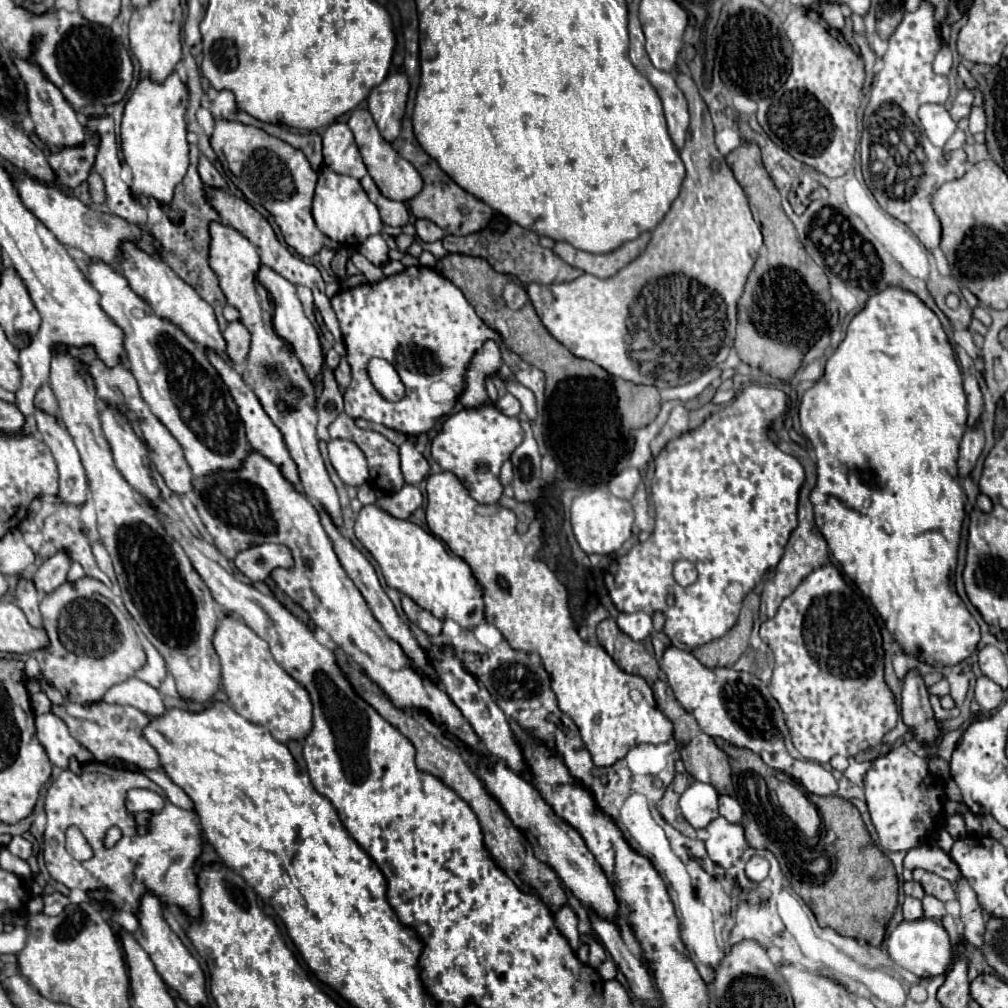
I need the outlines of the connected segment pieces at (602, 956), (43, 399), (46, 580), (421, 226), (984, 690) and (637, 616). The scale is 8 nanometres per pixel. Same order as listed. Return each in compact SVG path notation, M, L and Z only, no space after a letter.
M582 935L582 943L586 943L586 945L590 947L588 965L594 967L594 969L598 969L598 967L606 961L606 951L604 951L604 947L602 947L600 943L596 943L596 941L594 941L592 937L588 937L588 935Z
M42 385L42 387L38 389L34 403L36 403L36 407L44 409L46 413L56 413L56 407L58 407L58 403L56 403L56 399L54 399L54 393L52 393L52 389L50 389L48 385Z
M58 551L56 555L44 559L44 563L38 567L34 575L34 583L38 591L52 593L56 587L66 583L66 573L70 569L70 557L66 551Z
M418 219L416 221L416 236L423 242L432 243L442 240L444 231L436 223L430 223L428 219Z
M982 675L976 683L976 701L982 707L982 711L994 711L1002 705L1004 691L994 681Z
M620 613L616 623L626 635L636 641L646 639L652 633L652 617L646 613Z

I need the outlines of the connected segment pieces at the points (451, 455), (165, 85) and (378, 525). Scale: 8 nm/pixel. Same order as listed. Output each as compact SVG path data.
M482 405L474 409L462 409L450 415L438 435L432 439L432 459L444 469L454 473L460 483L470 491L478 503L498 503L502 495L500 467L522 443L524 431L516 417L508 417L496 409L496 405Z
M170 73L162 83L150 77L140 79L124 107L120 145L124 163L132 169L134 189L144 197L154 197L160 203L170 203L176 183L182 181L188 167L188 141L186 141L186 113L188 87L180 81L178 73Z
M366 505L356 517L354 531L358 541L376 559L386 585L408 595L422 609L430 611L438 619L454 619L458 625L470 629L484 621L482 587L472 577L470 567L456 555L444 551L440 539L412 521L402 521L376 505Z

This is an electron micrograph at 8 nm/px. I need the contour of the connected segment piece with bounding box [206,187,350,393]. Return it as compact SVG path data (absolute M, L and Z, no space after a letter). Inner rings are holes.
M206 187L206 201L218 211L218 215L222 217L222 221L224 223L228 223L230 227L234 227L236 231L240 231L252 245L256 245L256 249L258 249L258 253L260 253L260 261L264 263L264 265L268 265L268 267L272 267L274 271L278 271L282 277L286 277L288 281L292 281L292 283L300 283L300 285L306 285L308 289L312 289L312 293L314 293L314 301L316 301L316 307L318 307L318 311L322 313L322 319L324 319L324 325L326 325L326 329L332 333L332 337L334 337L334 351L340 355L340 363L338 363L338 367L334 369L334 377L336 377L336 381L338 381L338 387L340 387L340 393L344 393L346 391L346 387L350 385L350 365L348 365L348 361L346 361L346 347L344 347L344 341L342 341L342 333L340 333L340 327L338 327L338 321L336 321L336 315L334 315L334 311L332 311L332 305L330 305L330 299L324 295L324 289L326 289L326 283L324 283L324 279L322 279L322 275L320 275L320 271L314 267L314 265L310 265L310 263L304 263L302 259L298 259L298 257L294 257L288 249L286 249L286 245L284 243L280 243L278 239L276 239L276 235L274 235L274 231L272 231L272 227L270 227L270 223L252 207L252 205L248 205L244 199L240 199L240 197L236 197L236 195L232 195L232 193L228 193L226 189L216 189L216 187Z

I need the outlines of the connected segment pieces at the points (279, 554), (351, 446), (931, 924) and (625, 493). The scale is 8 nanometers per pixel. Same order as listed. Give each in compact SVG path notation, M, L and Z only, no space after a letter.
M264 543L240 551L234 557L234 565L254 583L264 581L276 567L292 567L292 555L284 545Z
M334 439L328 443L330 461L344 485L358 487L368 481L368 465L360 447L352 441Z
M922 917L916 921L902 921L888 937L888 955L898 967L908 969L924 979L942 975L954 959L954 951L946 929L942 927L940 921L928 919L928 917Z
M630 467L630 469L624 469L620 475L616 475L616 477L612 479L610 485L608 485L608 489L610 489L612 495L630 501L630 499L634 497L636 489L638 489L640 479L642 479L640 471L638 471L636 467Z

